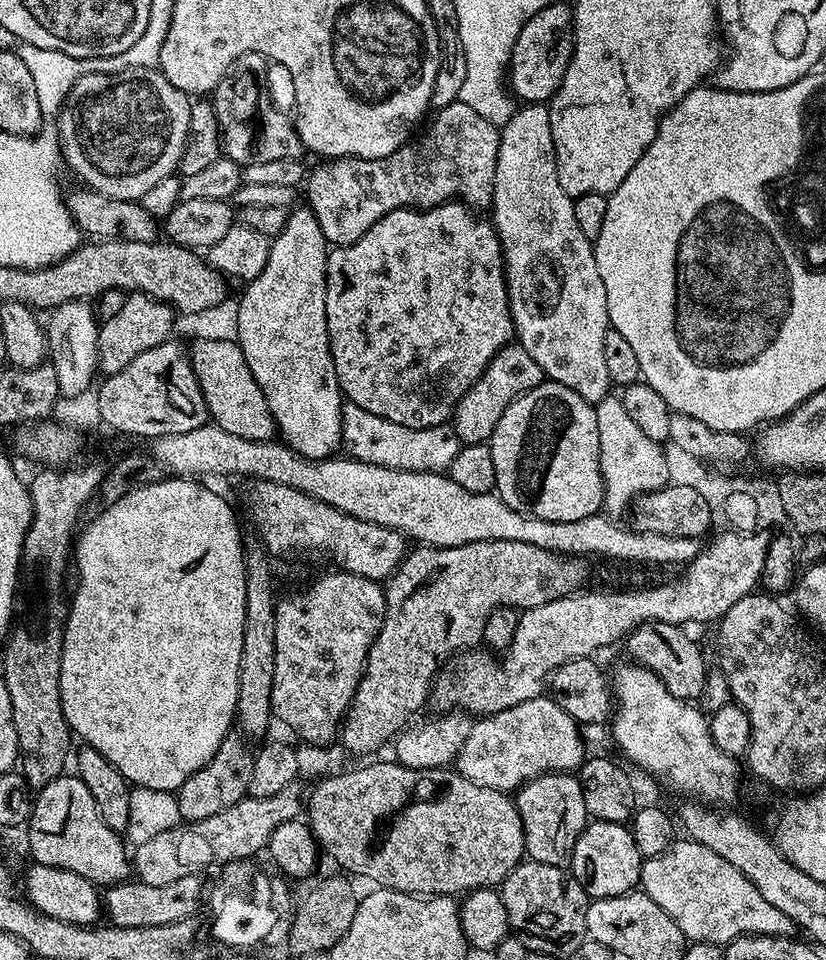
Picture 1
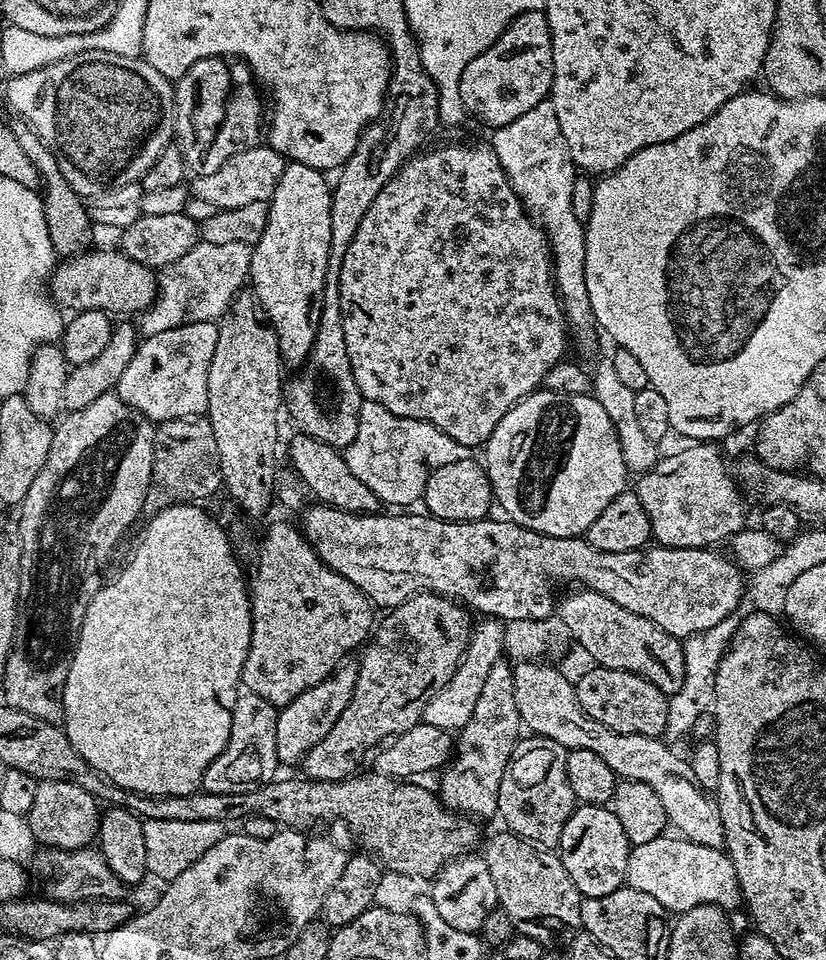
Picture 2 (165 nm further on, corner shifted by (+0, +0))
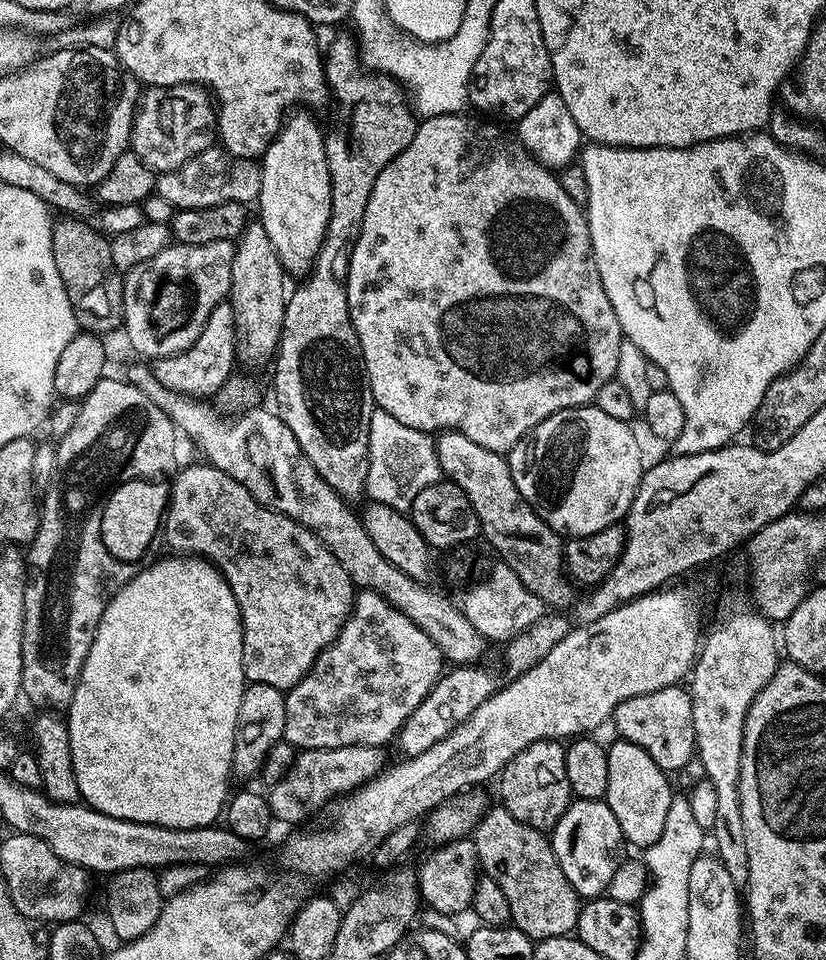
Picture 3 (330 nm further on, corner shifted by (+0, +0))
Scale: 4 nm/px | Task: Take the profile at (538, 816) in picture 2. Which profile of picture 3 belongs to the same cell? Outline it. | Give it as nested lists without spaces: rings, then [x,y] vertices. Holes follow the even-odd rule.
[[[536,740],[518,753],[498,777],[499,803],[510,814],[514,814],[518,822],[526,822],[526,826],[536,828],[539,832],[547,833],[555,828],[574,799],[570,778],[566,778],[564,749],[565,745],[555,740]]]

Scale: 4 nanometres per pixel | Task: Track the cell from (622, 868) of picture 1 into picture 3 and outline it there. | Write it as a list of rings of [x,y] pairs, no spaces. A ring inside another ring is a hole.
[[[577,800],[562,814],[562,818],[551,829],[552,849],[558,858],[558,866],[562,866],[562,874],[574,886],[577,896],[581,898],[600,898],[610,886],[610,878],[614,878],[614,870],[618,870],[626,841],[618,826],[618,818],[603,800]]]

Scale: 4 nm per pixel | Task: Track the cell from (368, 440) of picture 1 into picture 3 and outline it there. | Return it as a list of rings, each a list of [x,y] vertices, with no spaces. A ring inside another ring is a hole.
[[[381,408],[373,409],[370,430],[368,431],[367,486],[365,488],[367,497],[373,503],[390,506],[399,512],[407,513],[411,509],[414,498],[426,486],[439,483],[441,478],[442,473],[433,437],[429,433],[414,430],[413,427],[403,425],[402,422],[391,417],[390,414]]]

